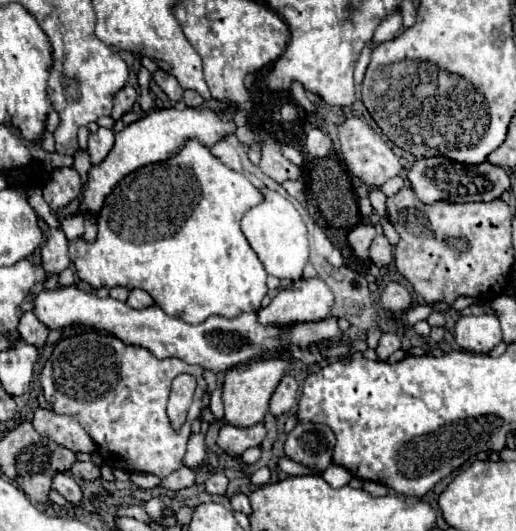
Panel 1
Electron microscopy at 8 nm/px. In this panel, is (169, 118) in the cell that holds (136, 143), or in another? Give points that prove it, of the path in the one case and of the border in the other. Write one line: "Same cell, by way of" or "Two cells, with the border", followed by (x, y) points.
Same cell, by way of (156, 130)

